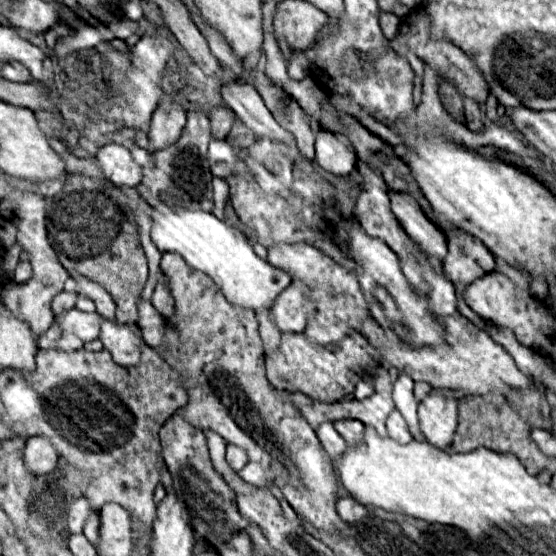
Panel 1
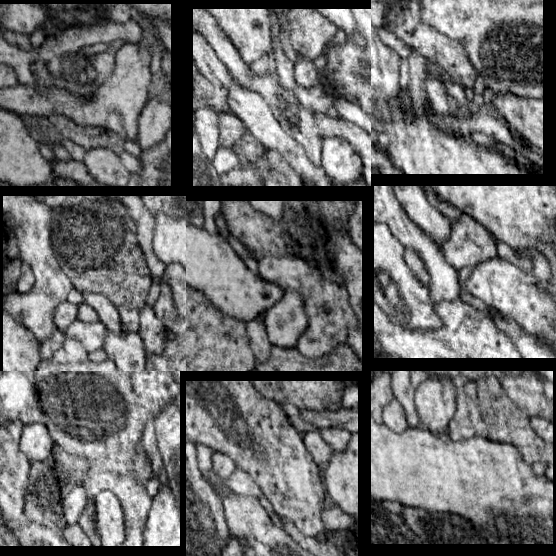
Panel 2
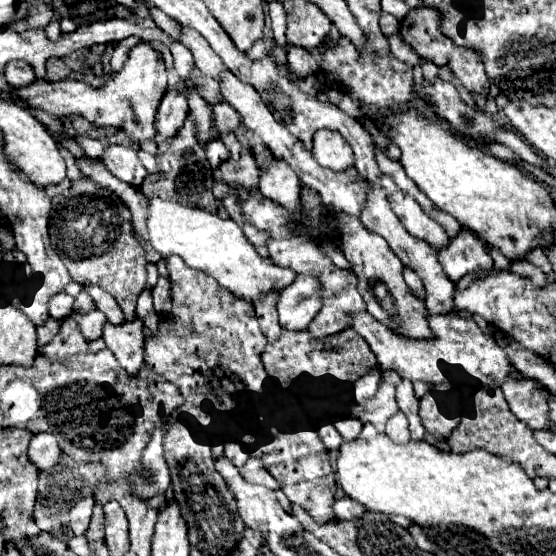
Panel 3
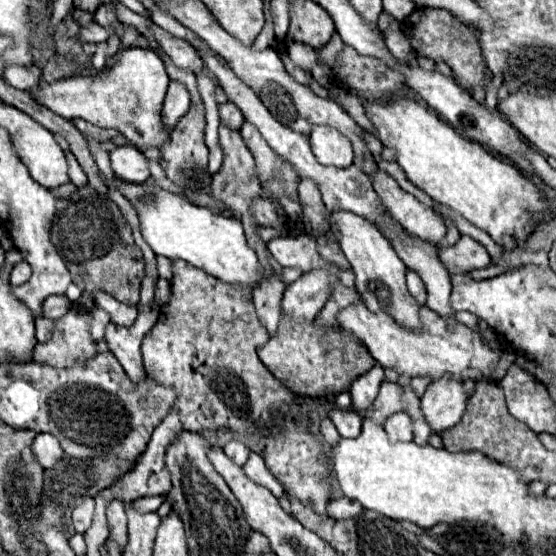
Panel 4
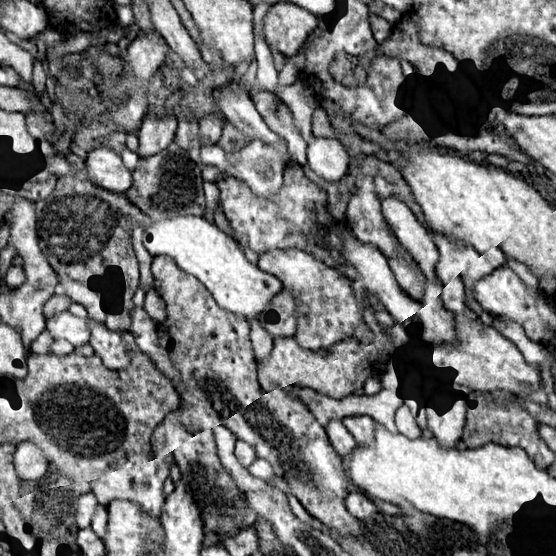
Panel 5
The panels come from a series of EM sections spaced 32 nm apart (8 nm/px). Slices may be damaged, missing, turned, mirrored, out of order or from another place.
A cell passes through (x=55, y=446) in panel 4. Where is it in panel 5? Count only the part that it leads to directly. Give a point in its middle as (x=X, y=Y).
(x=30, y=465)

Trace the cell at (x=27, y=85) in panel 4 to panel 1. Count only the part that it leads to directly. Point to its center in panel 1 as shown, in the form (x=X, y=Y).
(x=15, y=72)

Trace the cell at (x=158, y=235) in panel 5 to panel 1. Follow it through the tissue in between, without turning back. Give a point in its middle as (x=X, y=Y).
(x=212, y=246)

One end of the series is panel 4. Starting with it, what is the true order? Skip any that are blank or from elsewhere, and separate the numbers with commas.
4, 3, 2, 1, 5

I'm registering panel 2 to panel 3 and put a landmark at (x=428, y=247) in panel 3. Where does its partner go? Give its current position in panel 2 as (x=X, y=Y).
(x=431, y=233)

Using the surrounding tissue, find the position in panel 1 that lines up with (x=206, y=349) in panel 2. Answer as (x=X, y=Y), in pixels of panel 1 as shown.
(x=215, y=334)

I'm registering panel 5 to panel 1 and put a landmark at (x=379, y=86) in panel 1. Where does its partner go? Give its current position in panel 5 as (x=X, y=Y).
(x=370, y=91)

